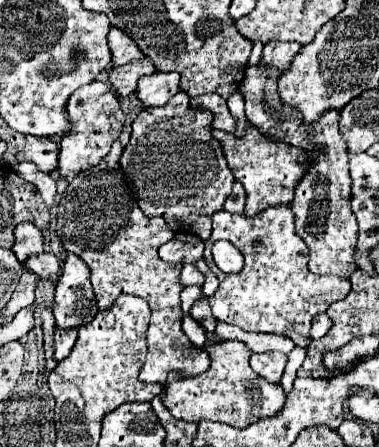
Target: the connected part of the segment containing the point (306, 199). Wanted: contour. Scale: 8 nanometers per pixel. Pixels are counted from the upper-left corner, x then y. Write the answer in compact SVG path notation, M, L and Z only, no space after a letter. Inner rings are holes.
M268 41L262 51L262 59L258 65L248 67L244 83L240 83L240 93L246 103L246 117L248 121L264 133L268 139L278 139L282 143L290 143L304 151L322 149L318 155L310 157L310 167L296 185L296 195L290 203L294 205L296 215L296 233L304 239L310 249L308 269L316 275L340 275L350 277L356 271L356 241L358 241L358 223L356 215L350 209L350 187L352 179L348 173L348 145L338 131L340 111L328 109L322 113L318 121L304 123L300 111L292 105L280 101L278 93L278 77L290 69L294 57L300 53L300 43L284 43L284 41ZM278 115L278 117L274 117Z

